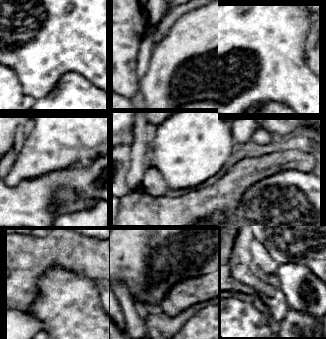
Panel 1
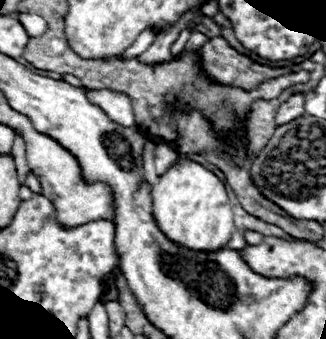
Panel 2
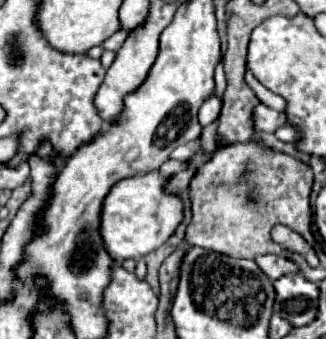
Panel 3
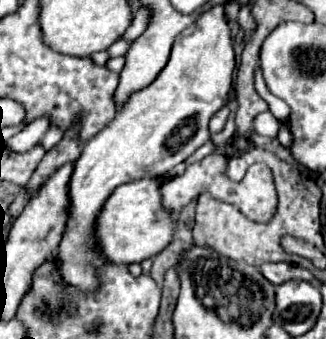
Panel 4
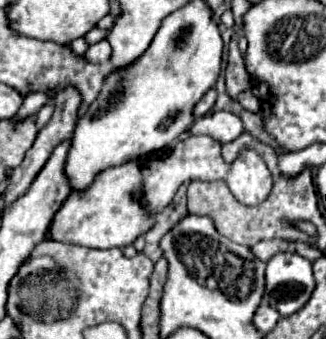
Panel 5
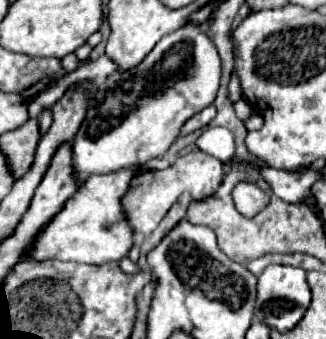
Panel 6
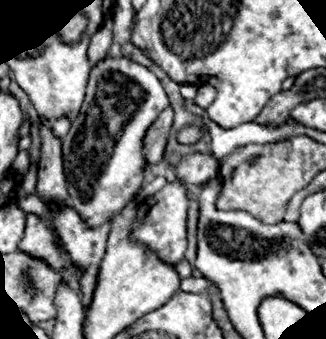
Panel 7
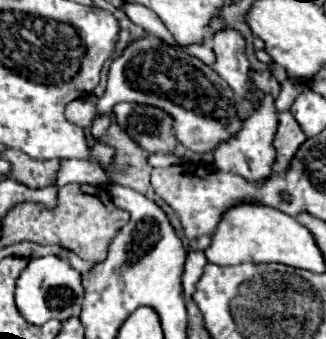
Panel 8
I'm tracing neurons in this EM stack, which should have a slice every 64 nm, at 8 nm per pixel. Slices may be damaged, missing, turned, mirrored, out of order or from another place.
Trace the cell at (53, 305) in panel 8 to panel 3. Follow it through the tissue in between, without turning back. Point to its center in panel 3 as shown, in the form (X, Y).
(296, 296)

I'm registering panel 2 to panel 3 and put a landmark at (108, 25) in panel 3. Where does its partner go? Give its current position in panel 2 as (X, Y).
(5, 176)

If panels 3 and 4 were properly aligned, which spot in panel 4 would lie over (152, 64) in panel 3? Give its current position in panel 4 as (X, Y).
(166, 68)

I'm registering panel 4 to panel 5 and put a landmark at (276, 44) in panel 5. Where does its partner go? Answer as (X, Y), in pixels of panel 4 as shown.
(289, 67)

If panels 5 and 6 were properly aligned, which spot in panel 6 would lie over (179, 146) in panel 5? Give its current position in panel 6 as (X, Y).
(178, 160)

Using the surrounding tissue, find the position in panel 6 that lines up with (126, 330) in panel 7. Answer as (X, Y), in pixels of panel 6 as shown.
(48, 264)

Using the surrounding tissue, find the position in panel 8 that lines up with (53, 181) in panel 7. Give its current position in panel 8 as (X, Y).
(250, 100)

